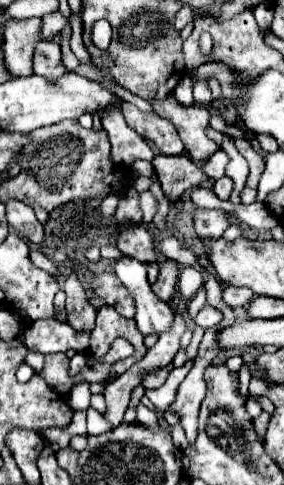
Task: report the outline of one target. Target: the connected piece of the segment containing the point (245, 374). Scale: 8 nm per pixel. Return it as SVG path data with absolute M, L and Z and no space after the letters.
M244 364L238 374L240 374L240 396L242 396L244 400L248 400L248 398L250 398L250 394L248 394L248 382L250 382L250 378L252 378L250 368Z

